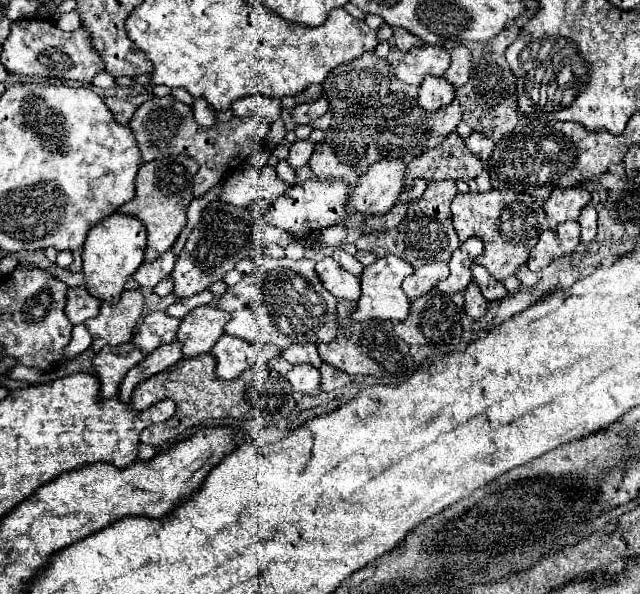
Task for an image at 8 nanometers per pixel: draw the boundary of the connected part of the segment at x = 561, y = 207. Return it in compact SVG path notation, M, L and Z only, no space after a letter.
M553 188L551 196L543 204L543 210L547 214L547 220L551 224L551 230L555 230L557 224L567 220L577 220L583 206L591 202L591 194L583 188Z

